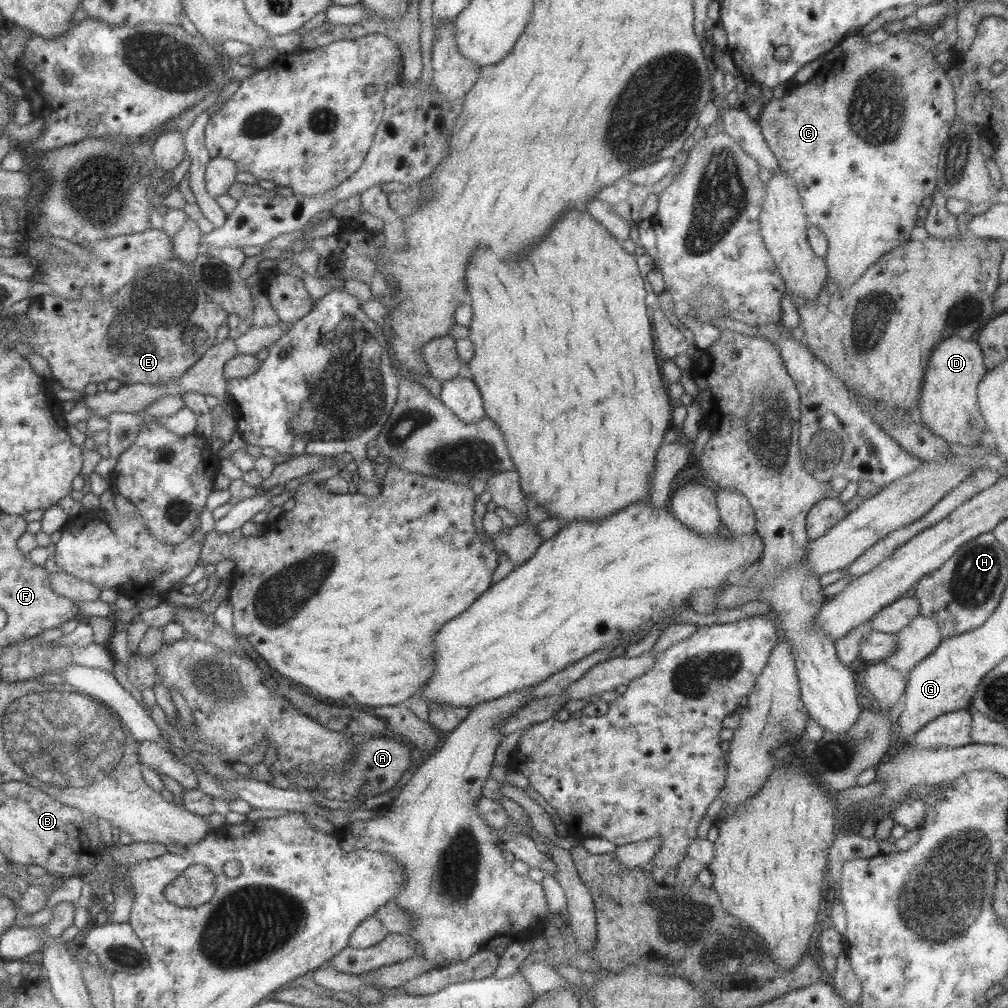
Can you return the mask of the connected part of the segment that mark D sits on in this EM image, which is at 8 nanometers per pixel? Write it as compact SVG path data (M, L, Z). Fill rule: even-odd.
M951 336L936 344L927 360L918 413L932 434L960 446L973 446L985 438L986 424L977 401L977 386L988 370L983 363L981 346L976 341Z

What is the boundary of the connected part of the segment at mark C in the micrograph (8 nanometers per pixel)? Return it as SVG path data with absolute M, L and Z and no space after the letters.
M908 29L902 30L899 33L890 34L886 40L878 43L869 43L862 35L847 35L838 44L842 48L841 52L844 52L844 68L840 74L828 75L822 82L810 80L782 98L768 100L768 104L762 109L762 114L757 118L767 145L778 159L779 168L786 175L791 176L797 184L809 224L818 227L827 238L829 245L824 258L825 263L830 278L834 279L841 289L854 284L854 281L858 280L866 269L870 268L883 254L910 240L910 232L914 230L918 222L918 210L920 206L929 202L937 186L938 159L947 141L949 126L957 117L955 91L947 71L938 63L934 53L916 41L912 41L907 35Z

